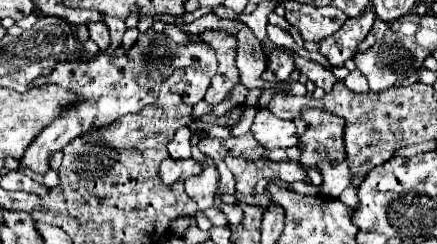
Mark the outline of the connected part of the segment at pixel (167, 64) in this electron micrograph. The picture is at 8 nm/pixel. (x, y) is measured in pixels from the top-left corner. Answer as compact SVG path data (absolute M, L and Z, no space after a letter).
M148 28L122 56L98 54L90 60L68 60L64 64L56 64L56 68L48 76L34 80L32 86L58 84L62 88L68 88L72 94L76 94L78 100L76 104L72 104L72 108L68 108L68 112L64 112L64 116L52 120L52 124L48 124L48 128L44 128L44 132L40 132L36 140L32 140L28 152L24 152L20 166L30 168L38 174L48 172L48 158L54 152L62 150L62 146L68 144L74 136L88 132L90 128L108 124L118 116L136 114L146 104L152 104L160 94L160 84L168 76L172 76L176 68L184 70L182 80L175 85L177 93L186 104L198 104L204 98L212 76L216 74L218 62L212 48L208 48L208 44L204 44L198 34L190 36L192 40L188 40L188 44L172 44L172 40L168 40L162 32Z

